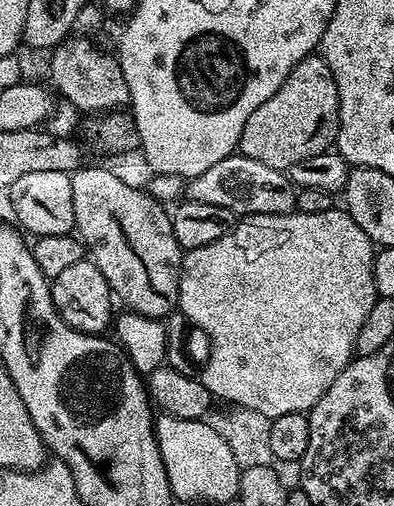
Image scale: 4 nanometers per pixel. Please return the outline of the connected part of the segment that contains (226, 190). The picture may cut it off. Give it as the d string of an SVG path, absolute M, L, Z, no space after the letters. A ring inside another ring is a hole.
M242 153L225 157L217 165L205 169L196 179L190 180L185 187L187 199L205 201L205 205L221 205L236 217L245 215L289 215L295 211L297 188L284 172L269 169L261 161L253 161Z

